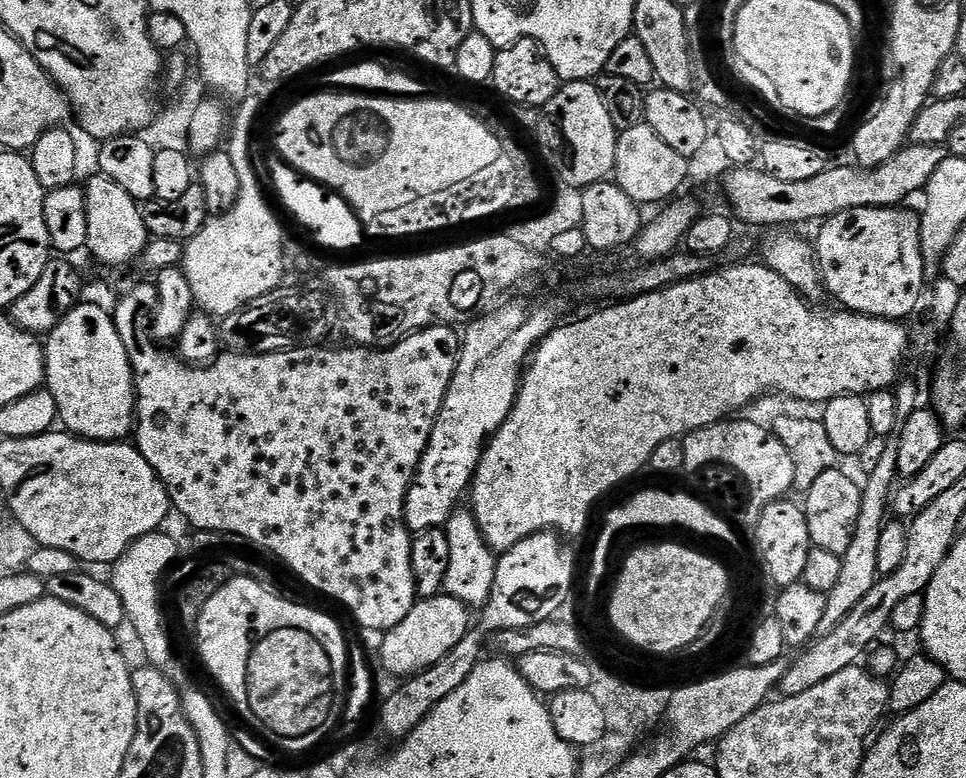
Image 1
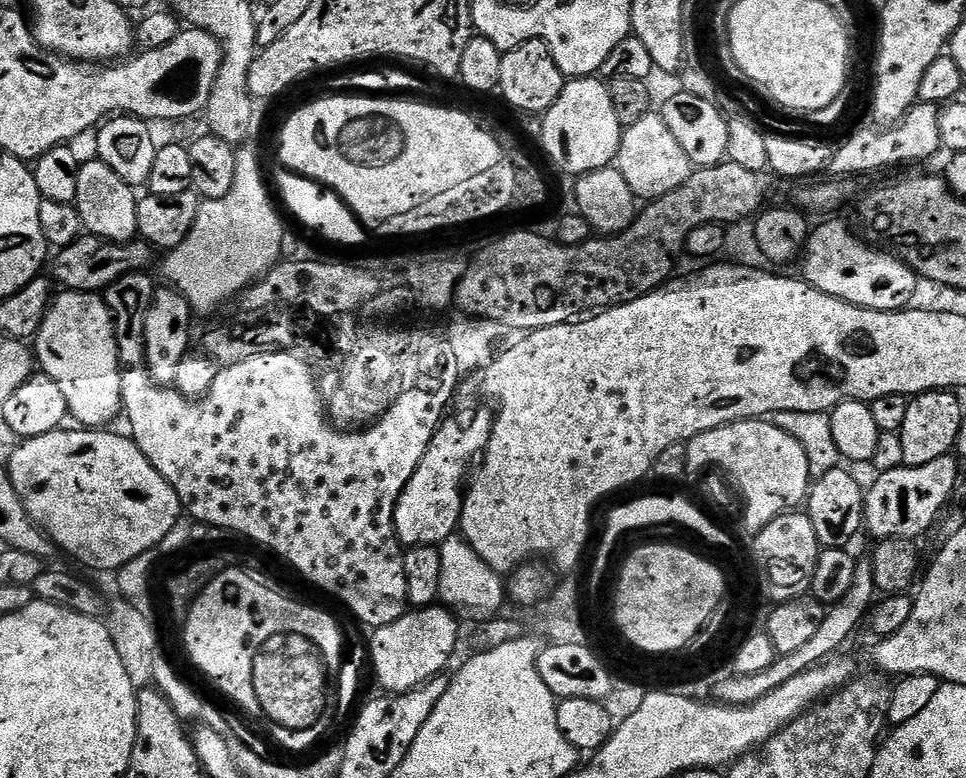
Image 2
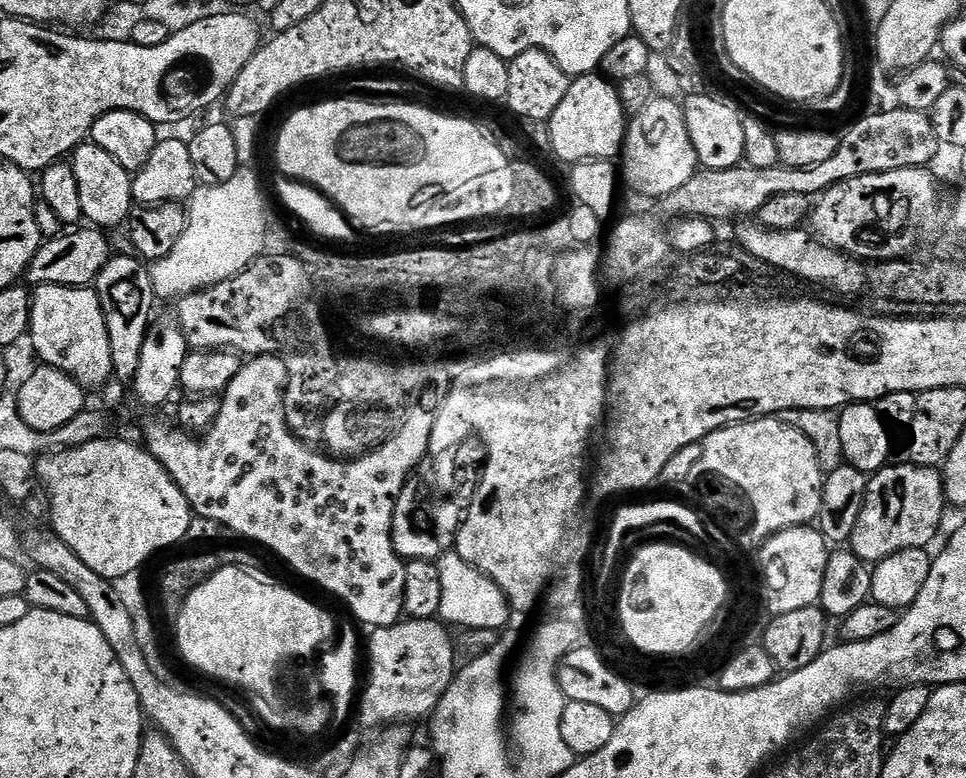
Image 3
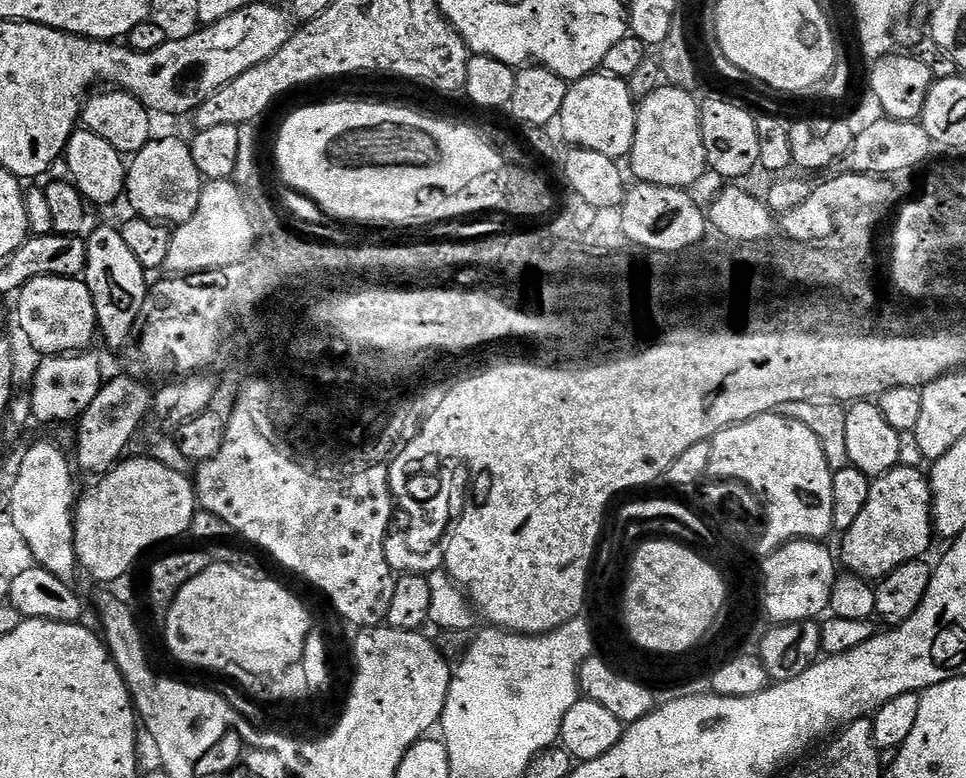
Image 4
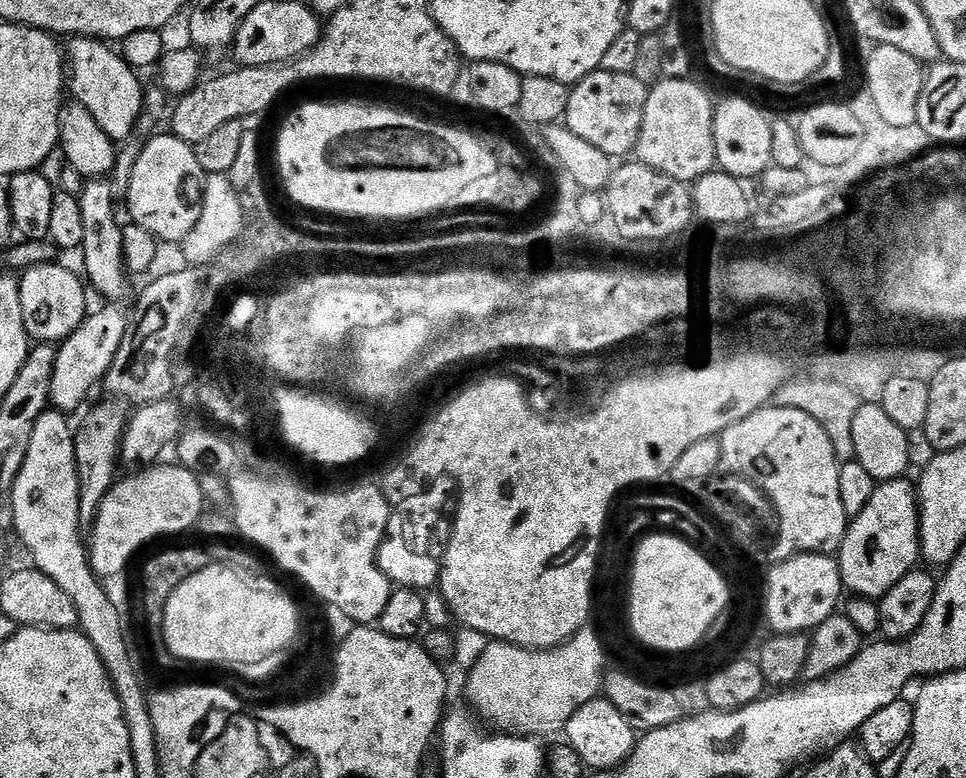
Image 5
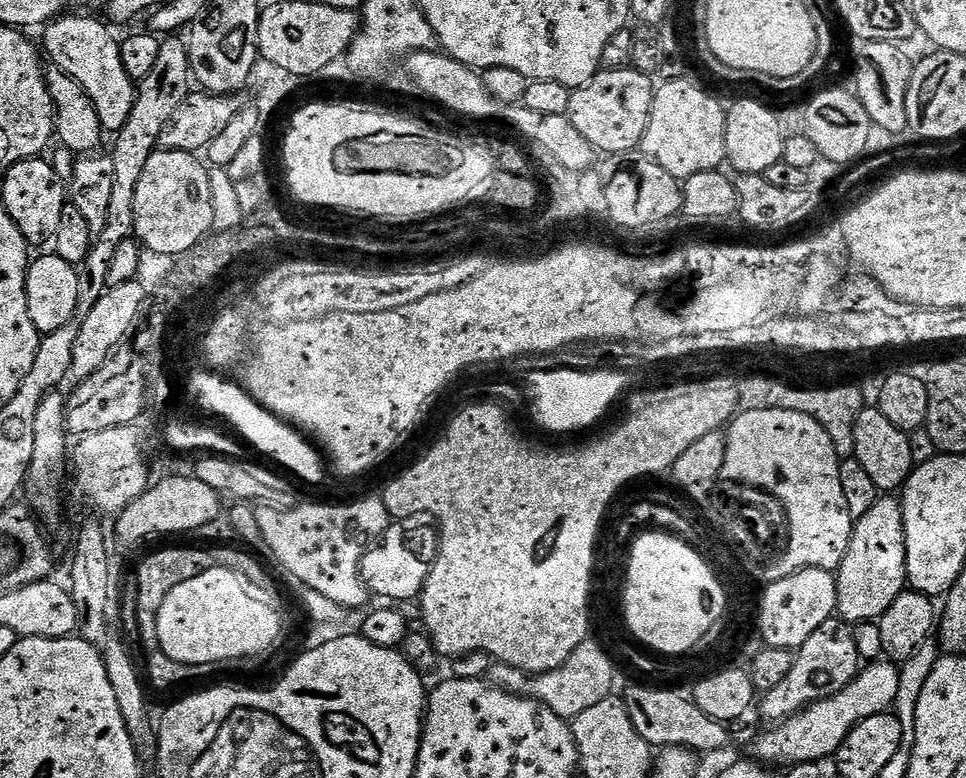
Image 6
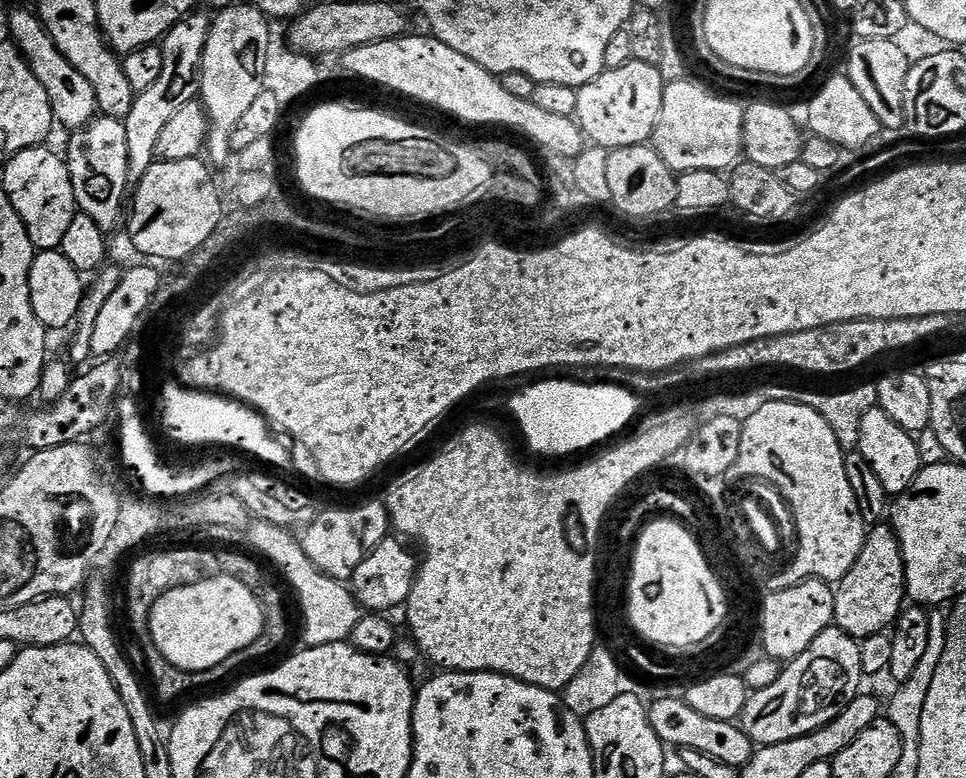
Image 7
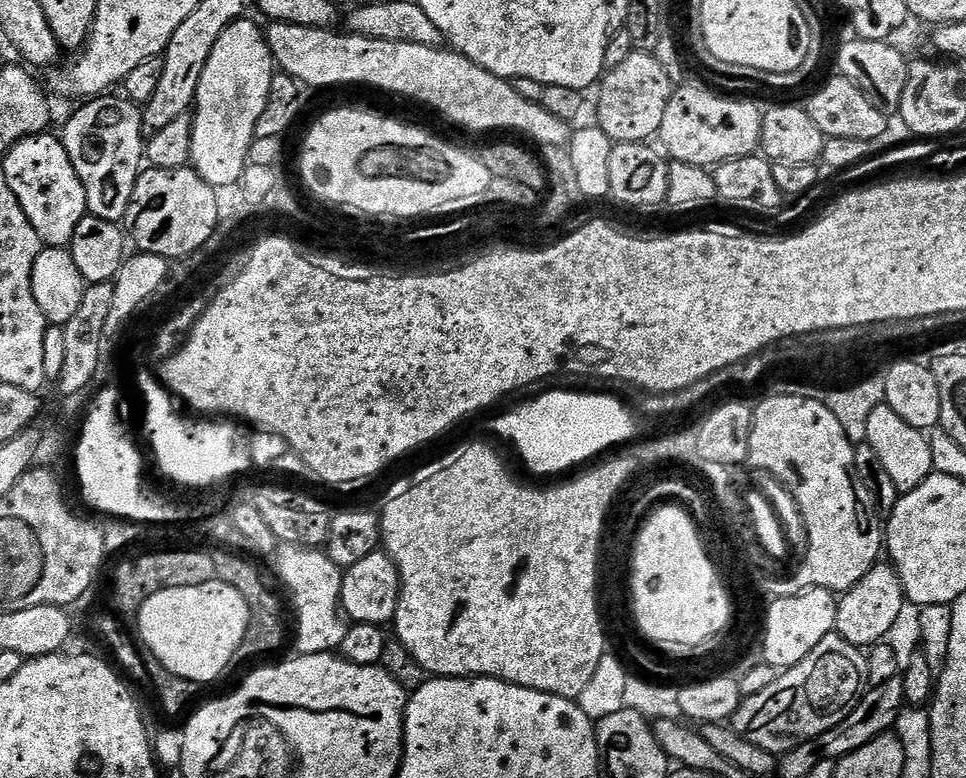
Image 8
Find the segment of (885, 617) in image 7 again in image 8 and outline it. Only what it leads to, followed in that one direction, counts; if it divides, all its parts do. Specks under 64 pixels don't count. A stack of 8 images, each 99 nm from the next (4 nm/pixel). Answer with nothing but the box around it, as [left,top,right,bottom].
[835,562,906,650]

